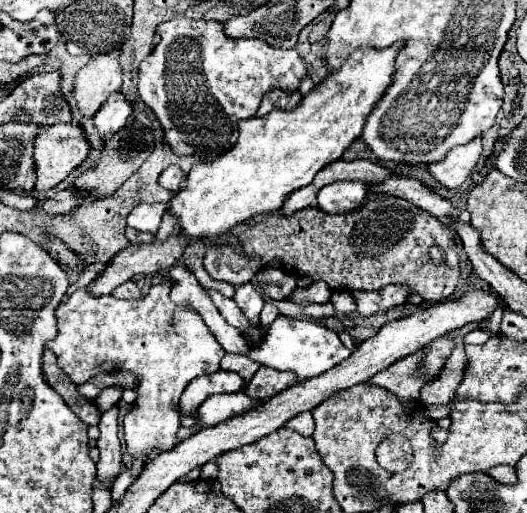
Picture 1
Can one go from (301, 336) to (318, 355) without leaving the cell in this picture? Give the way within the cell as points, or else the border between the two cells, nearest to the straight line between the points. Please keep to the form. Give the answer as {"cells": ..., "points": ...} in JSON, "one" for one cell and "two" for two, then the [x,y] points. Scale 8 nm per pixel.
{"cells":"one","points":[[295,344]]}

